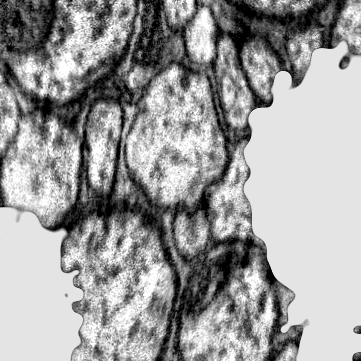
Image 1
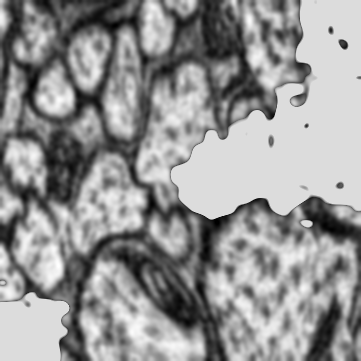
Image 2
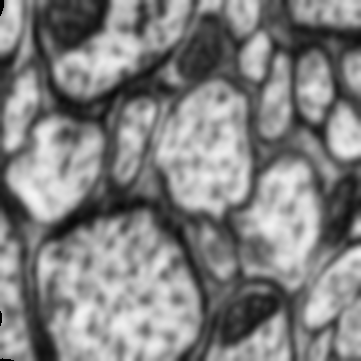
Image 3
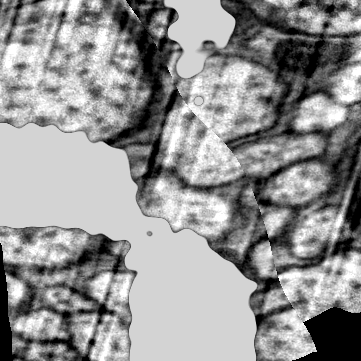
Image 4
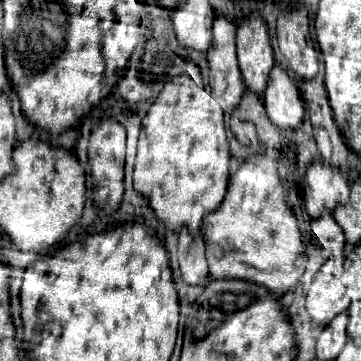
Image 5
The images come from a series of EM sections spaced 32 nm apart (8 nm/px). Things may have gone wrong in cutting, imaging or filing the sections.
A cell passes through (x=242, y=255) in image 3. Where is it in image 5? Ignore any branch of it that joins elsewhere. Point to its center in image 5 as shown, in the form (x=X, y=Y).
(x=250, y=242)

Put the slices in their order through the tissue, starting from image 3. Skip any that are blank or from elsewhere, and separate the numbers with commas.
3, 5, 4, 1, 2

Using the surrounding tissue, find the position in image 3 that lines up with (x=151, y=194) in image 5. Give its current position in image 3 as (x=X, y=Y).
(x=167, y=176)

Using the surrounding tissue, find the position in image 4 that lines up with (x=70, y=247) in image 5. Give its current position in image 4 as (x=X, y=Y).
(x=125, y=29)

